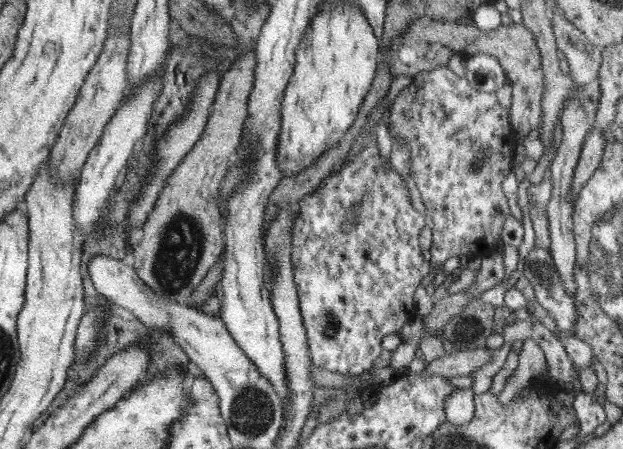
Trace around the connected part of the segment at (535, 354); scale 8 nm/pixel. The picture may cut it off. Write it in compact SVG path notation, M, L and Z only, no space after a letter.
M532 338L523 341L522 350L518 357L519 364L514 373L506 379L504 389L500 393L500 402L504 402L504 406L515 399L517 392L548 373L545 354Z

